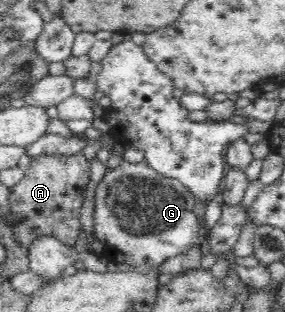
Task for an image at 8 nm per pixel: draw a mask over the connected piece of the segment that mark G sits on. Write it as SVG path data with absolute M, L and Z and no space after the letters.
M124 161L114 169L106 171L95 188L94 231L96 238L104 244L102 255L112 264L128 264L132 267L149 265L160 267L168 258L185 253L199 237L200 221L194 214L198 199L182 182L156 172L146 161L130 163Z

